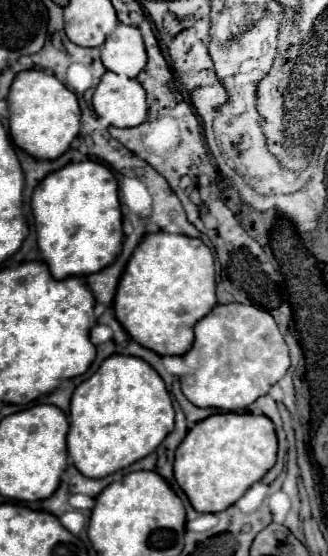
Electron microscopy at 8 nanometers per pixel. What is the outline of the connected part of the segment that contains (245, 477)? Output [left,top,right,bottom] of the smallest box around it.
[174,413,276,513]

